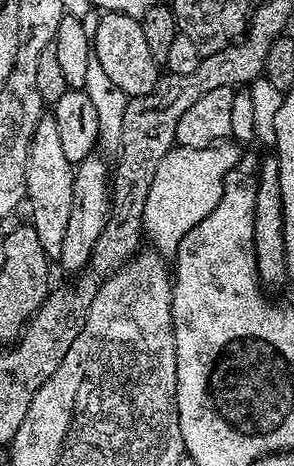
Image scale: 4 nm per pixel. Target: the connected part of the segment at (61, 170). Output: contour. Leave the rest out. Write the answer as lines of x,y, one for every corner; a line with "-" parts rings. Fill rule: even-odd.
51,115
42,116
31,139
25,196
27,205
33,208
33,229
39,235
39,243
43,243
46,255
51,259
60,258
63,237
67,235
67,223
71,220
74,172
74,166
70,165
63,151
56,119

